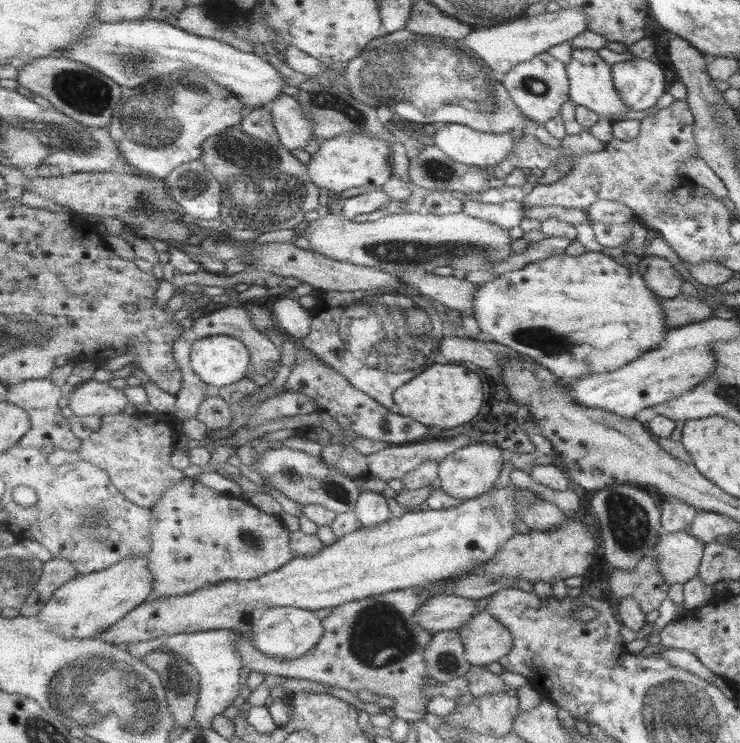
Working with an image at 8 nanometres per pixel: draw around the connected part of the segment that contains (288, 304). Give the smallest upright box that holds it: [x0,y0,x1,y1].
[272,297,312,341]

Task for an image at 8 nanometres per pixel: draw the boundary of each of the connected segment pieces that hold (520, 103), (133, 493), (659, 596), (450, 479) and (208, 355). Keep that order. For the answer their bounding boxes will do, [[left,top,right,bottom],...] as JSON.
[[503,52,569,126],[75,413,186,509],[610,556,669,614],[440,443,504,501],[193,335,252,386]]

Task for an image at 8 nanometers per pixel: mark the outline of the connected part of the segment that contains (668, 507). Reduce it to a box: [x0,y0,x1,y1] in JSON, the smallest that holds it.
[660,497,698,532]

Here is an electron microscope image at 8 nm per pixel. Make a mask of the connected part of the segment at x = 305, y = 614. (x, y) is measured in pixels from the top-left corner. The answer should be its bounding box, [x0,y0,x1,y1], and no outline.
[252,606,326,659]

